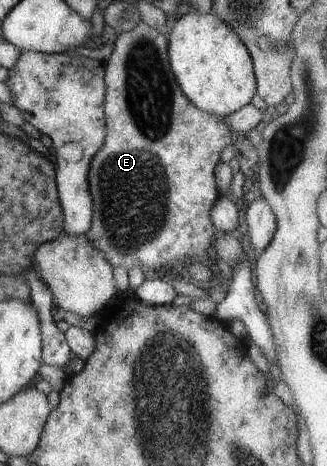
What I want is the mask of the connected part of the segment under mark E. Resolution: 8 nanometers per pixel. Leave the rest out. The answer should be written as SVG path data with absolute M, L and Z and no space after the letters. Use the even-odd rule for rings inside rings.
M141 21L128 32L121 32L113 44L113 50L109 59L103 63L105 66L105 115L107 135L101 149L92 159L88 184L90 194L93 200L92 224L87 231L86 236L94 243L100 252L104 253L107 261L113 267L121 265L127 271L134 265L139 265L145 273L153 275L159 273L160 269L173 267L173 270L179 270L183 265L189 267L194 257L206 253L211 243L215 241L215 235L218 233L216 227L210 222L209 212L214 201L219 198L219 190L214 174L215 166L220 162L219 154L225 149L233 139L232 129L225 119L221 119L217 114L204 112L199 109L193 102L182 92L177 78L174 76L170 67L168 54L168 35L159 31L153 26L147 25Z

